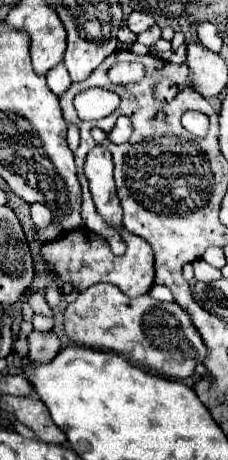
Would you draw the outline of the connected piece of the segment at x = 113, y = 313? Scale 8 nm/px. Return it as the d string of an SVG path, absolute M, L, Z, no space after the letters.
M96 283L90 285L80 293L80 297L70 303L64 311L64 331L76 345L92 347L92 349L106 349L114 351L132 363L138 363L156 375L164 377L178 377L186 379L194 375L194 367L202 363L208 355L208 347L202 343L202 337L198 335L198 329L194 327L190 313L182 309L178 303L160 303L152 299L150 295L140 295L136 299L126 297L118 287L112 287L112 283Z

